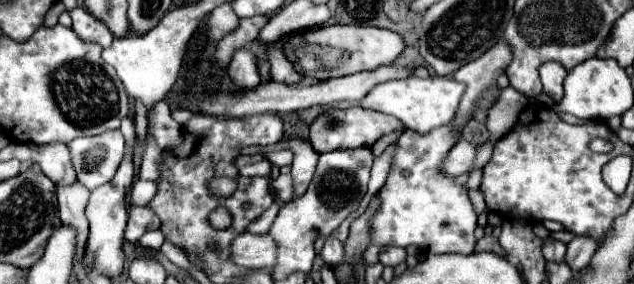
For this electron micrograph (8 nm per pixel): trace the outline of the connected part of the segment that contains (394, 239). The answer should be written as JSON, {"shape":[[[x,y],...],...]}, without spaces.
{"shape":[[[451,125],[437,127],[429,135],[419,135],[411,129],[401,133],[401,137],[397,139],[397,151],[391,163],[387,183],[379,191],[381,207],[371,221],[373,237],[369,249],[365,251],[367,263],[377,263],[377,255],[385,245],[417,245],[423,249],[435,249],[429,251],[431,255],[473,253],[477,243],[473,235],[477,227],[477,215],[473,211],[473,205],[467,197],[467,191],[455,185],[453,177],[441,175],[437,169],[447,151],[457,143],[457,139],[459,131],[455,131]]]}

